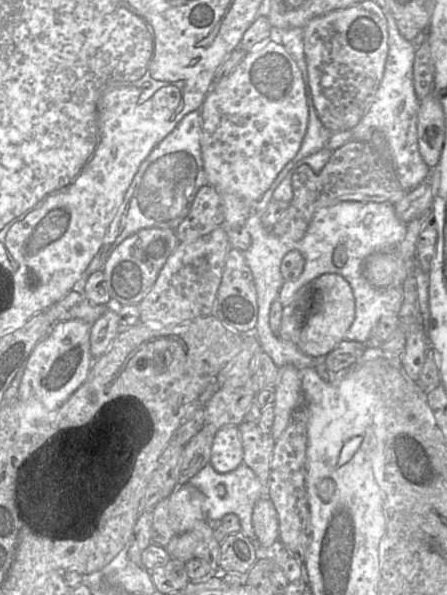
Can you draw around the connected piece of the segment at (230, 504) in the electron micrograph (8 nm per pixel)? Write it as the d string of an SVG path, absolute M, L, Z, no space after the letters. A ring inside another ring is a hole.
M208 463L187 484L196 487L204 495L204 512L208 521L220 522L222 517L229 513L237 515L241 524L240 531L252 542L257 559L269 556L272 550L265 550L261 547L252 525L254 505L260 498L266 496L266 488L262 486L254 472L245 463L241 463L228 473L218 473Z

